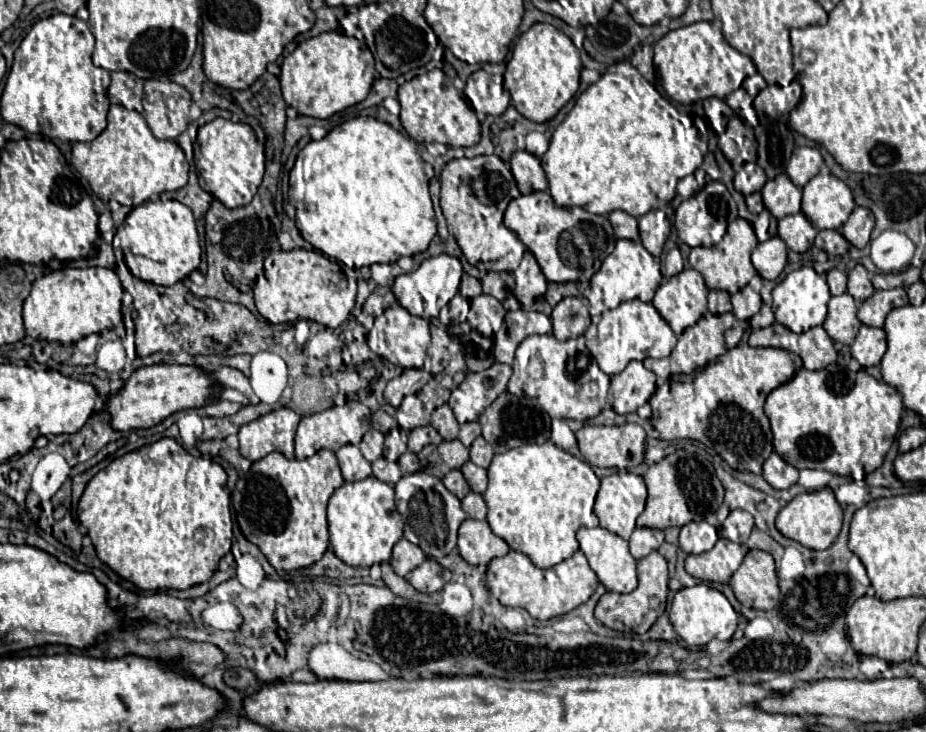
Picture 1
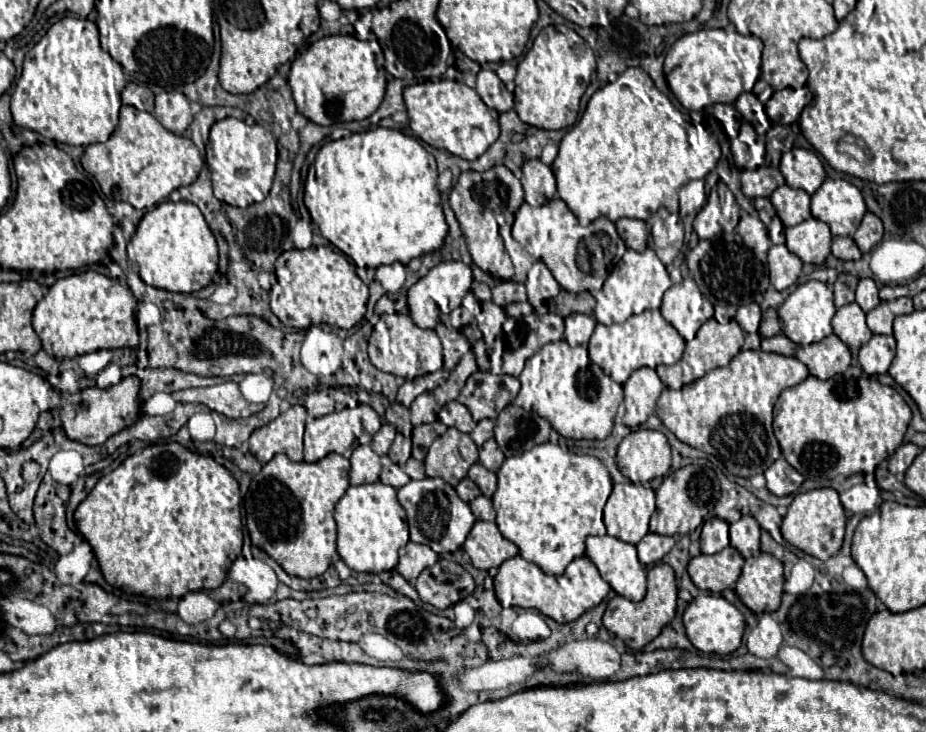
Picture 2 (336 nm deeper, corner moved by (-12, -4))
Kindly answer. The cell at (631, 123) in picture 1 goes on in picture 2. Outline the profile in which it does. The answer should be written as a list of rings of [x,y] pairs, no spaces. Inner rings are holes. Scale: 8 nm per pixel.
[[[627,68],[615,82],[591,96],[581,120],[563,136],[551,168],[557,178],[557,194],[581,224],[589,224],[601,216],[611,222],[619,218],[647,220],[659,208],[677,212],[679,188],[689,180],[703,179],[716,167],[720,157],[720,145],[708,129],[675,108],[641,68]]]

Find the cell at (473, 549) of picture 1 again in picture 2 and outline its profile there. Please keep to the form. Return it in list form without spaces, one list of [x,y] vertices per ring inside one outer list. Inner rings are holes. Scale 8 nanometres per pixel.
[[[485,520],[475,522],[463,550],[469,554],[471,564],[479,570],[499,568],[505,560],[519,554],[519,548],[499,532],[497,524]]]

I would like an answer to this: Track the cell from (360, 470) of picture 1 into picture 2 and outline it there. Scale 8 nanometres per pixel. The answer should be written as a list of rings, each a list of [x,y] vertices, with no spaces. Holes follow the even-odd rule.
[[[359,446],[355,448],[355,452],[351,454],[351,484],[359,486],[359,484],[373,484],[379,480],[379,472],[381,472],[381,460],[379,456],[369,448],[369,446]]]

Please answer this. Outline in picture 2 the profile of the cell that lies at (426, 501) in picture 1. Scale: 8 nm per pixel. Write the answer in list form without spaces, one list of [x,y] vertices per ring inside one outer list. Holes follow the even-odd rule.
[[[423,478],[423,480],[411,480],[403,488],[397,490],[399,504],[407,512],[407,524],[409,524],[409,536],[411,542],[427,544],[433,548],[437,554],[443,552],[455,552],[457,548],[463,546],[469,530],[475,524],[475,516],[465,504],[453,486],[449,486],[441,478]]]

